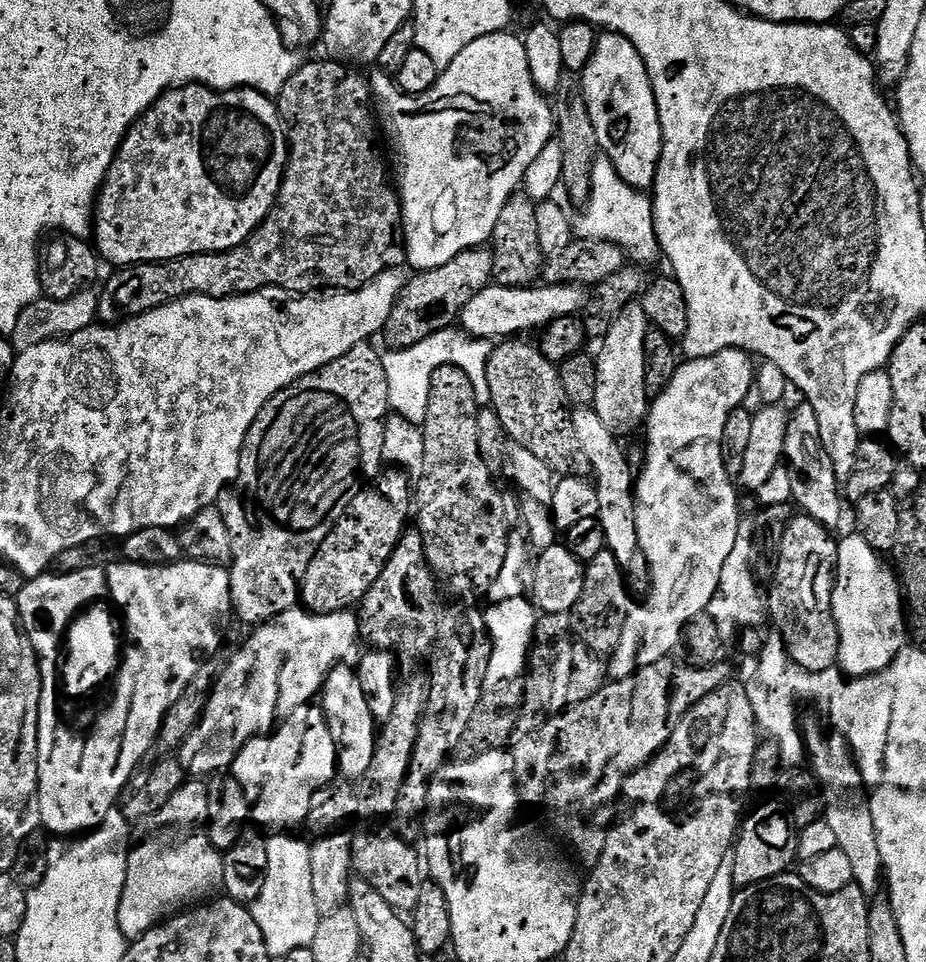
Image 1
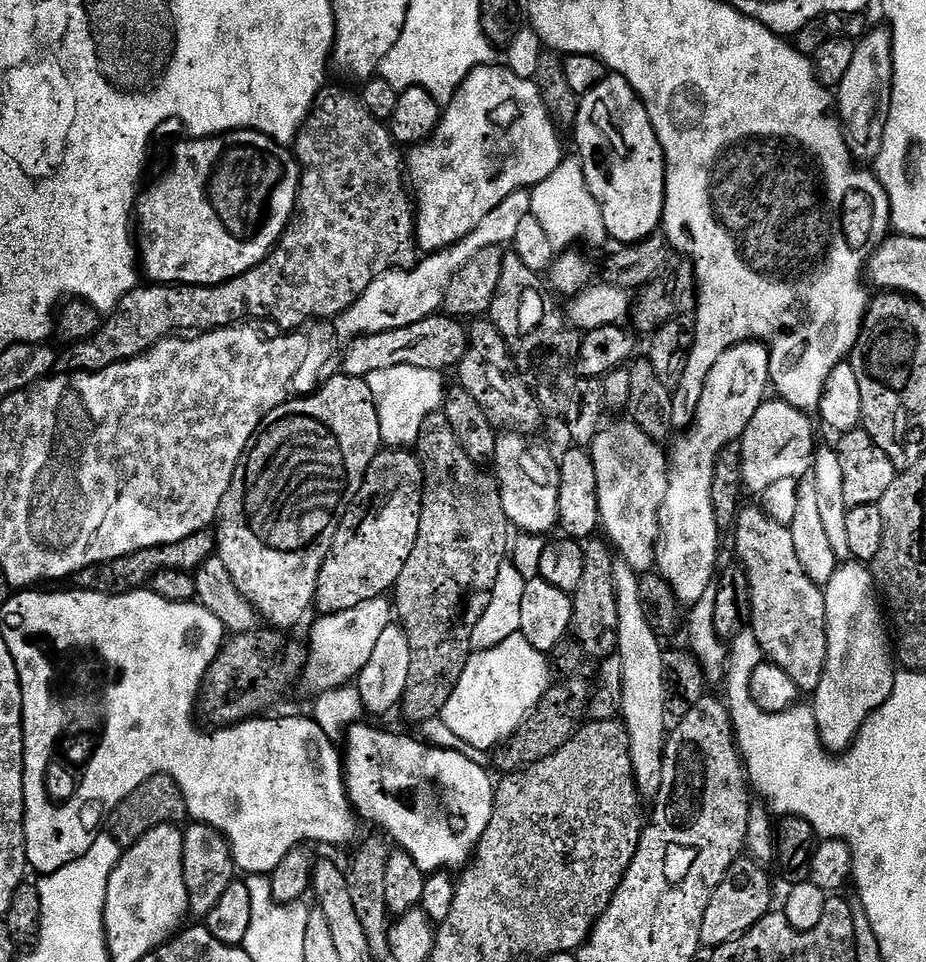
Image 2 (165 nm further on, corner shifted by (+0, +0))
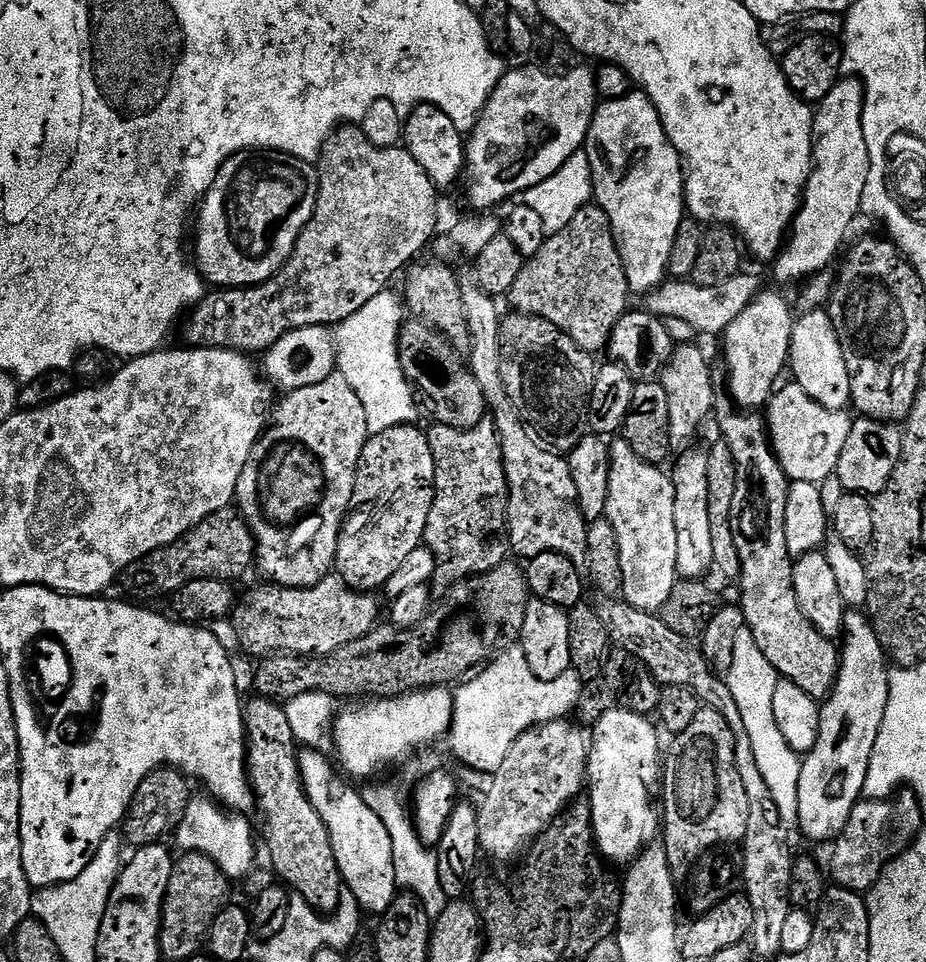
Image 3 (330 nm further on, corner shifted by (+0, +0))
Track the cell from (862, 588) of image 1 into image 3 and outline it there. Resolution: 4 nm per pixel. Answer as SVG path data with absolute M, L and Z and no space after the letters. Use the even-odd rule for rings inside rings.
M849 611L844 617L843 638L844 648L842 644L836 684L820 709L820 734L814 747L803 757L800 765L801 777L798 778L798 828L812 840L828 840L827 842L835 841L840 835L854 806L859 804L865 795L866 774L870 771L876 755L874 742L878 742L882 718L888 705L890 660L878 638L873 621L863 611Z

